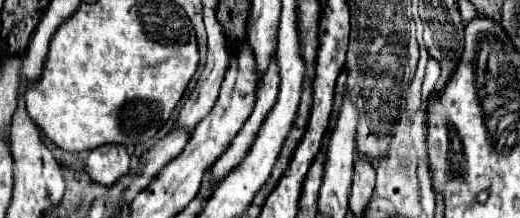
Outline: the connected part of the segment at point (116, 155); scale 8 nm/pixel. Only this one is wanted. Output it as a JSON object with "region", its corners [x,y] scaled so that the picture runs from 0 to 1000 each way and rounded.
{"region":[[[204,661],[181,679],[165,734],[169,807],[192,853],[223,844],[250,780],[250,716],[238,670]]]}

